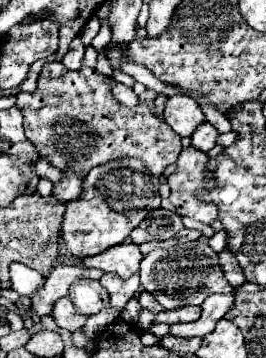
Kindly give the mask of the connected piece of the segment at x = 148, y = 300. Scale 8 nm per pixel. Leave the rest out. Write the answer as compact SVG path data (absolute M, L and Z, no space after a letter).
M142 292L140 298L138 298L138 302L140 302L144 308L148 308L150 312L154 312L154 314L158 314L158 312L164 310L164 308L158 304L158 300L156 300L152 294L148 294L148 292Z

